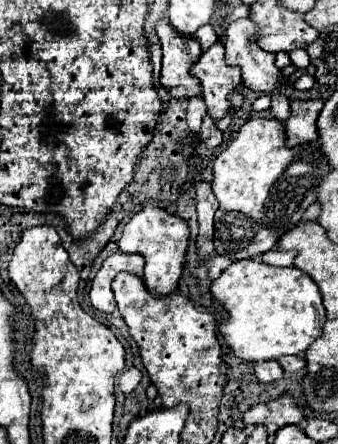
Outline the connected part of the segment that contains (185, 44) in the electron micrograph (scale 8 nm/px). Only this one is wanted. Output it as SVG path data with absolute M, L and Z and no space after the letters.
M167 17L159 19L155 25L155 33L159 35L163 47L163 69L161 69L161 85L171 91L173 97L193 97L201 95L201 85L197 77L189 73L189 67L201 55L201 45L197 39L181 39L173 27L169 27Z

